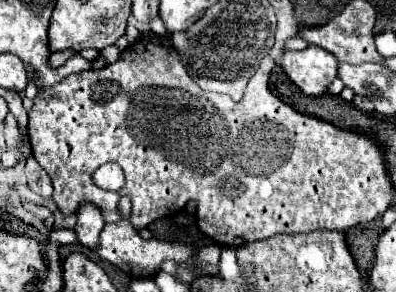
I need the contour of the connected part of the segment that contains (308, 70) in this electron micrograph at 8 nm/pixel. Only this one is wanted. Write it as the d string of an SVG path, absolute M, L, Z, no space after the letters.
M310 45L304 51L284 51L280 67L306 95L322 95L336 77L338 61L322 47Z

